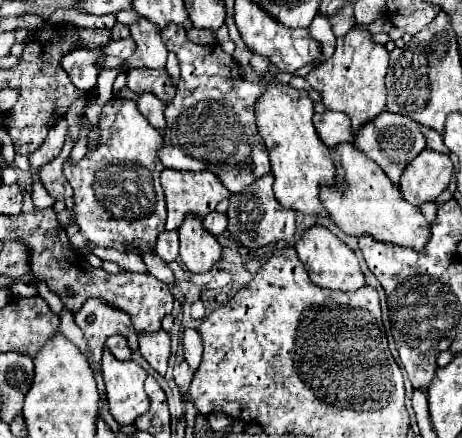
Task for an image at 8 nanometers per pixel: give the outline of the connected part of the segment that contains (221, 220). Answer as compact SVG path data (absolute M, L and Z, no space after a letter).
M212 211L204 217L204 227L214 233L214 235L222 235L226 233L226 227L228 227L228 217L226 213L218 213L218 211Z

